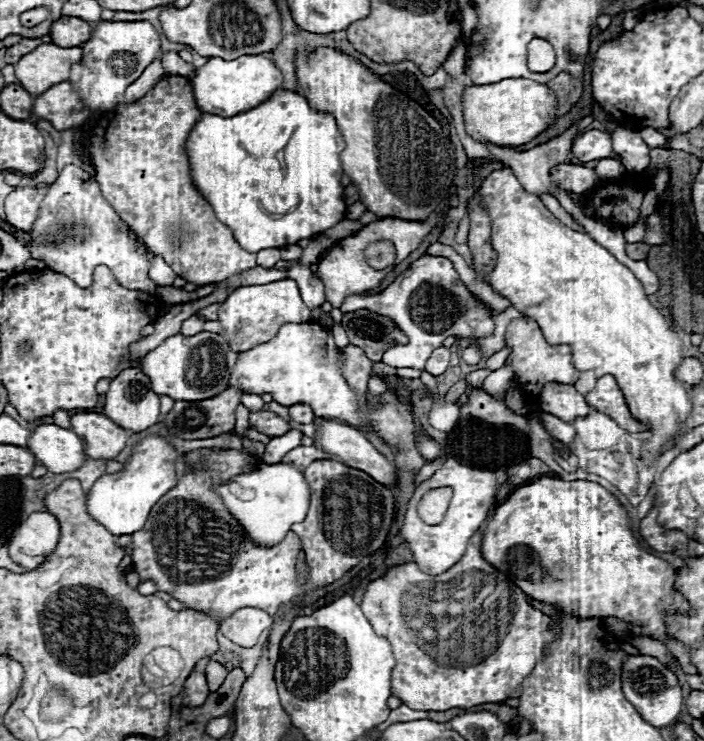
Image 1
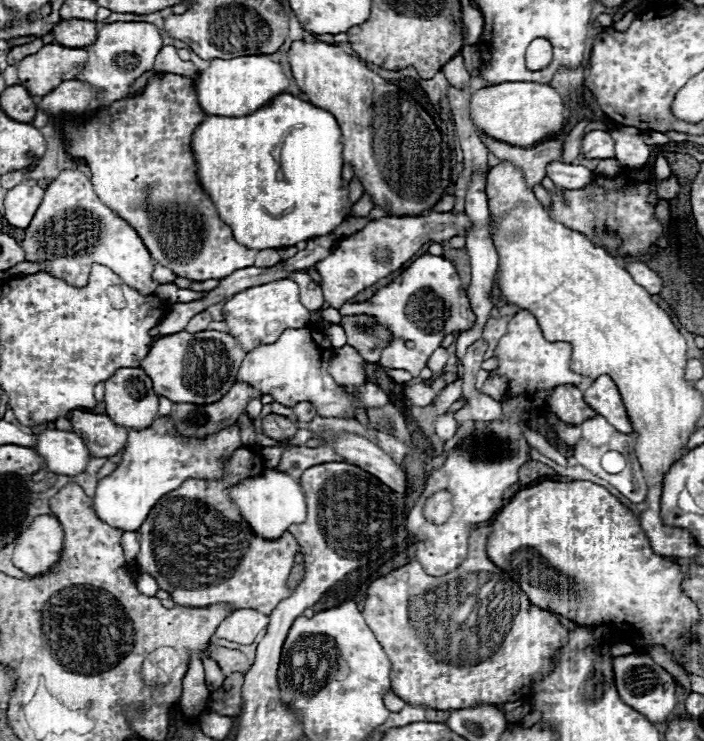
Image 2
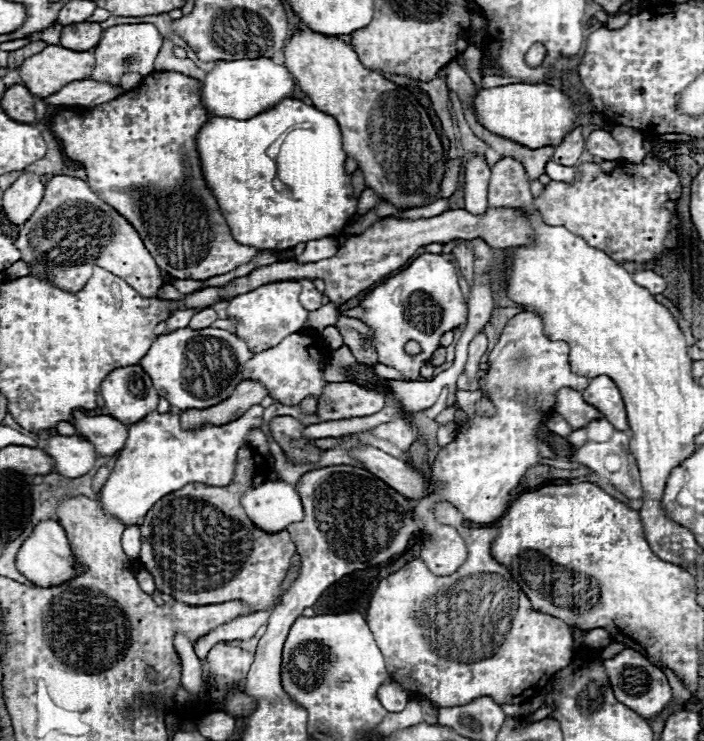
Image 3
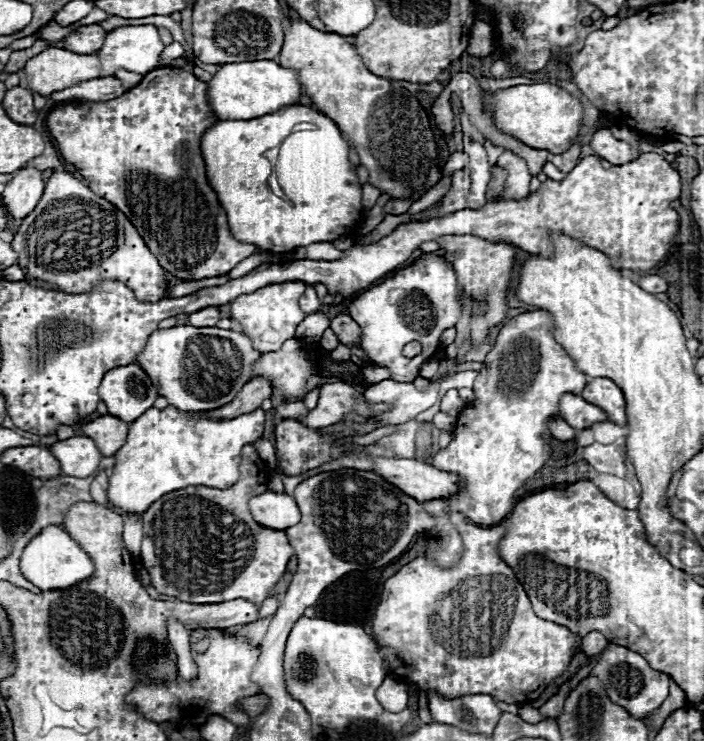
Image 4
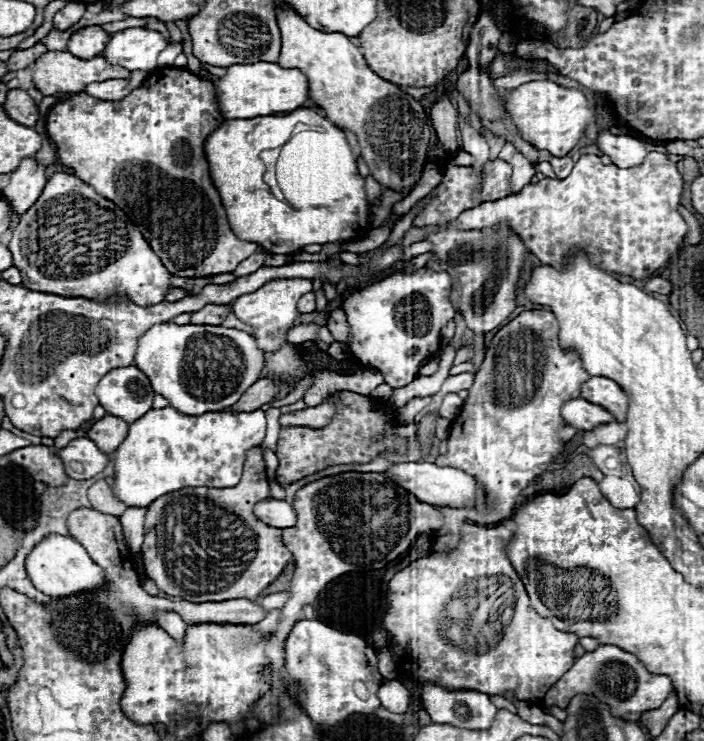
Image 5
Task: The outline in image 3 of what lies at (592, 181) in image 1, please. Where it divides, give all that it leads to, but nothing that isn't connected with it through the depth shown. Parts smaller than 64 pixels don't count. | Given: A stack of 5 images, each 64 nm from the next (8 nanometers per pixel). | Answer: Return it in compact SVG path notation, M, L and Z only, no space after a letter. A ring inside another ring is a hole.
M548 162L546 164L546 174L556 180L556 182L572 182L574 180L574 174L576 174L576 168L574 166L560 166L556 162Z

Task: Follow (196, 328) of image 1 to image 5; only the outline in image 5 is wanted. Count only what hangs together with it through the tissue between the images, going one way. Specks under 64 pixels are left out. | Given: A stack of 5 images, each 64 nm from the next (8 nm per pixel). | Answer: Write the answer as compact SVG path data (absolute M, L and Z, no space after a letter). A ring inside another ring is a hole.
M206 304L202 310L192 314L194 324L210 324L210 326L220 326L228 318L228 306L222 304Z

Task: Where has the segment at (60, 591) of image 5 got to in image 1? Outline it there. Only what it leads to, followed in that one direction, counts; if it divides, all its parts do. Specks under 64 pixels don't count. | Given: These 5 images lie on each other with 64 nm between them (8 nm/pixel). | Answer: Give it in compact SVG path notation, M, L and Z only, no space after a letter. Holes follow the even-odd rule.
M34 512L12 534L10 558L24 570L36 570L60 540L58 520L50 512Z

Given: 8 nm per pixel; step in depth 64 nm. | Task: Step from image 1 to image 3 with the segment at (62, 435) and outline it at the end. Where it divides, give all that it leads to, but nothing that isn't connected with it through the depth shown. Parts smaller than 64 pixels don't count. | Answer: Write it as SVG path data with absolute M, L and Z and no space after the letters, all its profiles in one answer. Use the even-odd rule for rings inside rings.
M56 434L46 440L44 452L54 460L54 472L68 478L80 478L88 474L94 466L94 460L98 458L94 444L82 436Z

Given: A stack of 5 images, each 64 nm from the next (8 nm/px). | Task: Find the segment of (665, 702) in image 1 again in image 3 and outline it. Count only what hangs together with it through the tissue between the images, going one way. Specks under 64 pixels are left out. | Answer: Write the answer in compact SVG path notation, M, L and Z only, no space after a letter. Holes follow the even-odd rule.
M626 648L620 654L604 660L604 670L606 670L606 676L608 676L610 688L614 692L614 698L620 704L634 710L636 714L640 714L642 718L652 718L652 716L660 714L672 698L672 690L668 686L666 674L636 650Z

